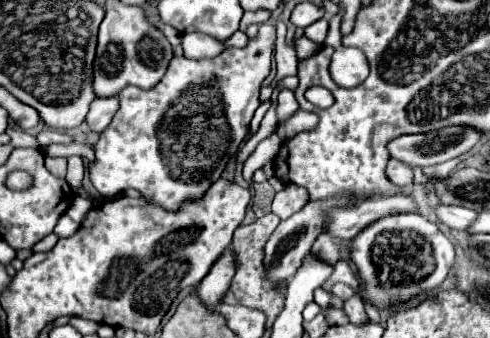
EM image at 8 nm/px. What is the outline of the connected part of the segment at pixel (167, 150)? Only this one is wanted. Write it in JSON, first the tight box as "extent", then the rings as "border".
{"extent":[90,24,276,210],"border":[[[262,24],[256,38],[250,38],[244,48],[226,48],[212,60],[174,56],[164,80],[152,90],[140,90],[134,86],[124,88],[118,94],[120,108],[106,132],[100,134],[100,140],[94,148],[96,162],[90,164],[90,180],[94,188],[102,196],[114,196],[126,188],[136,188],[146,200],[152,200],[168,210],[176,210],[180,202],[206,192],[208,186],[220,178],[226,162],[238,152],[250,130],[254,110],[260,106],[260,86],[270,74],[274,40],[276,28],[272,24]]]}

